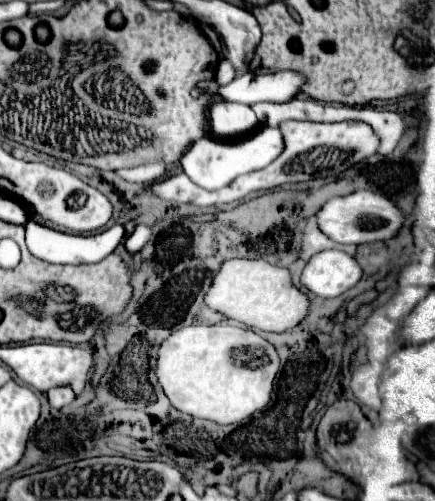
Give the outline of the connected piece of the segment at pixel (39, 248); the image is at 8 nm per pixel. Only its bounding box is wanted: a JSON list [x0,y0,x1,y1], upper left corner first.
[26,220,126,264]

